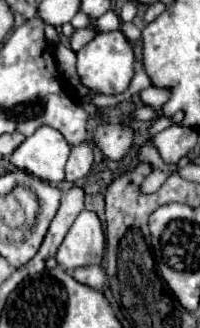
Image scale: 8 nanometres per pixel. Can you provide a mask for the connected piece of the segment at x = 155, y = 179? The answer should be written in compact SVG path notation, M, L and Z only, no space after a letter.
M153 169L153 173L145 179L145 183L141 185L141 191L143 193L153 193L153 191L157 191L161 185L163 185L163 181L167 179L167 173L163 173L161 169Z

